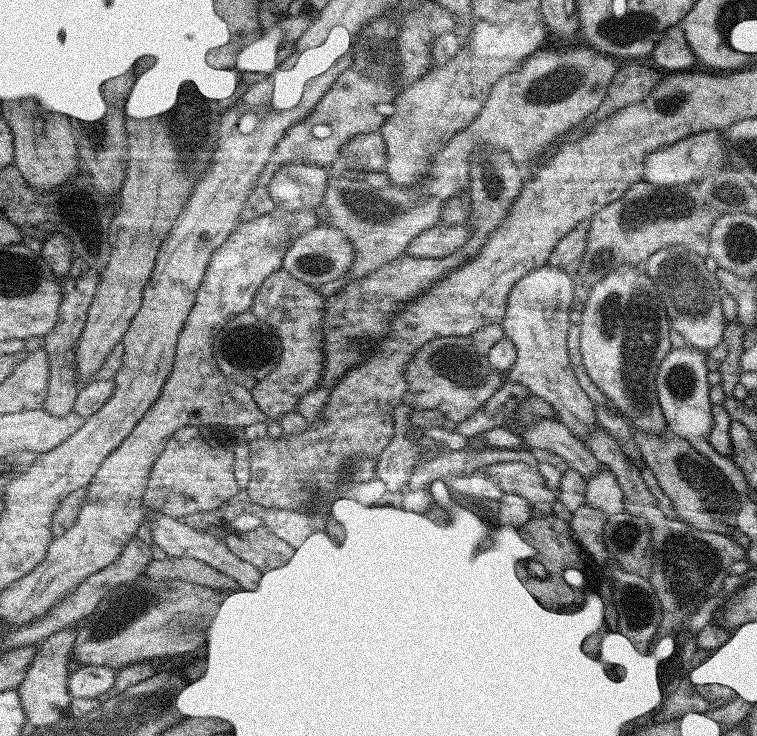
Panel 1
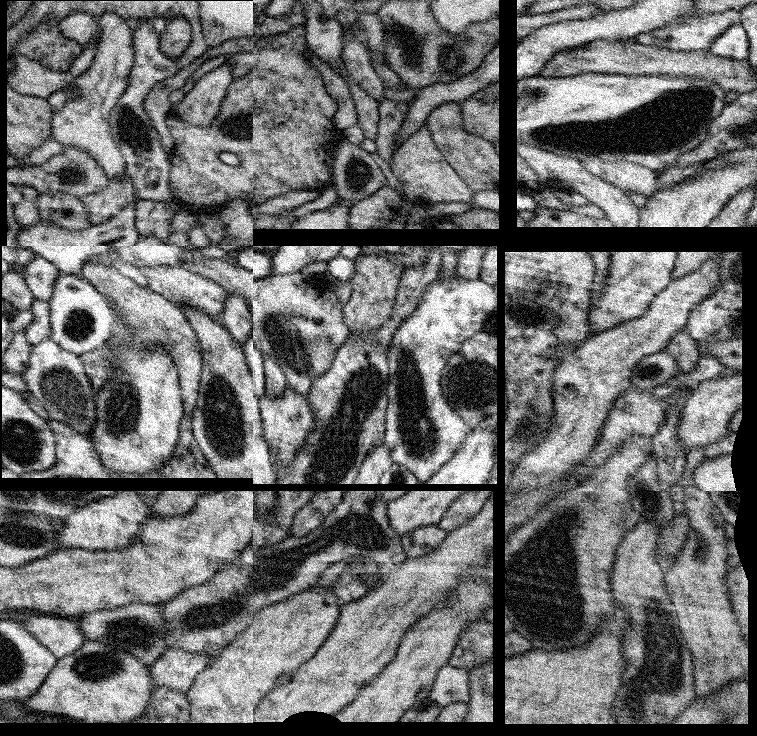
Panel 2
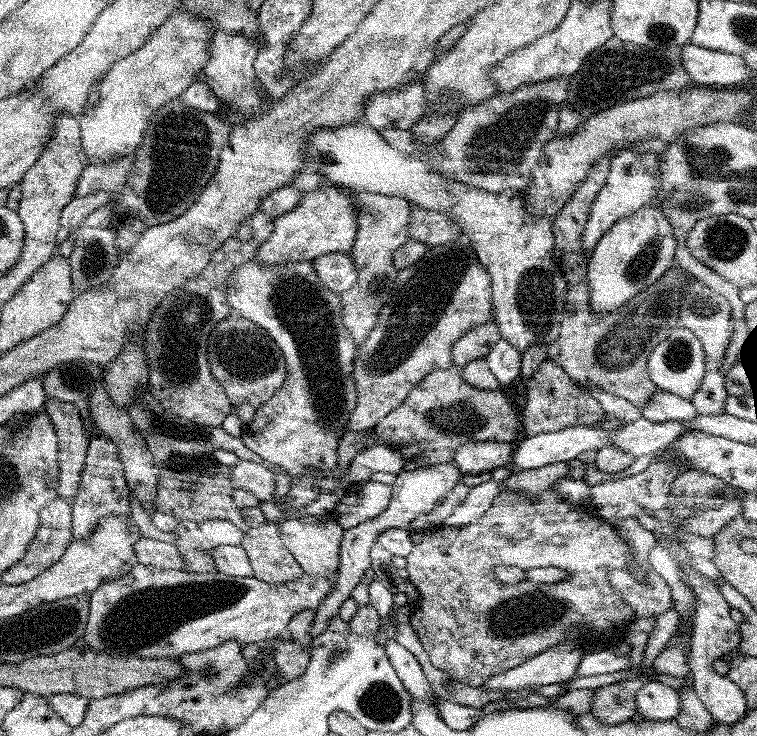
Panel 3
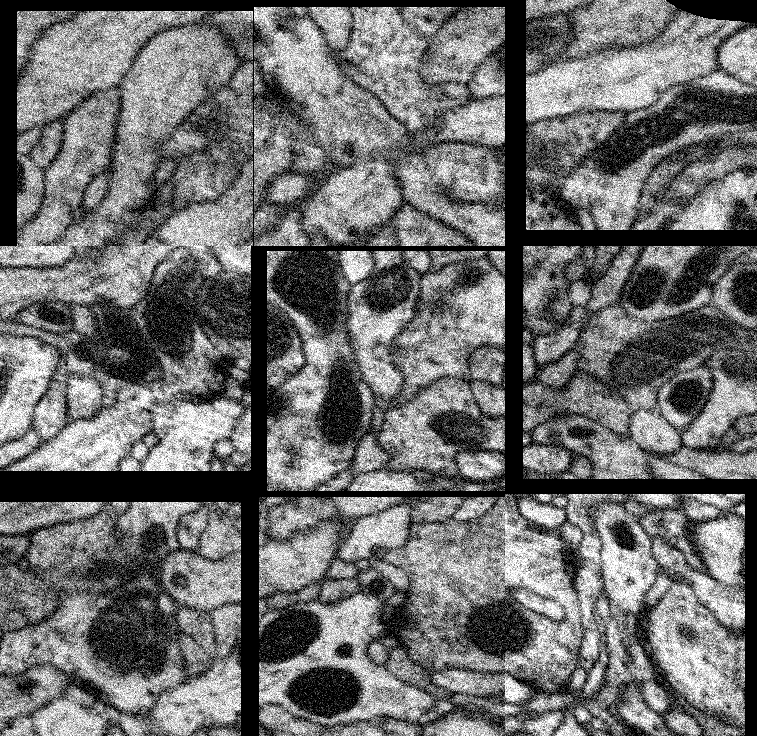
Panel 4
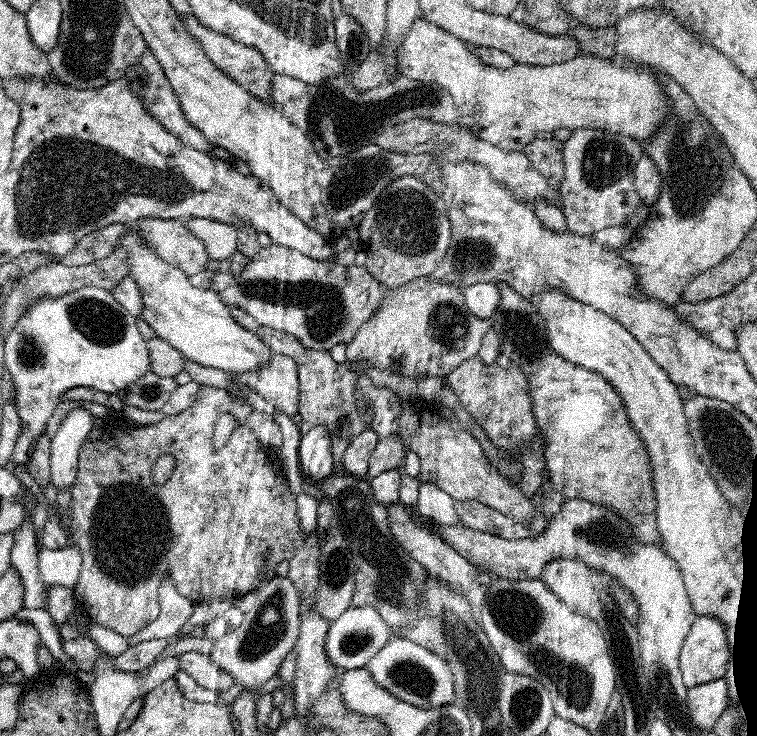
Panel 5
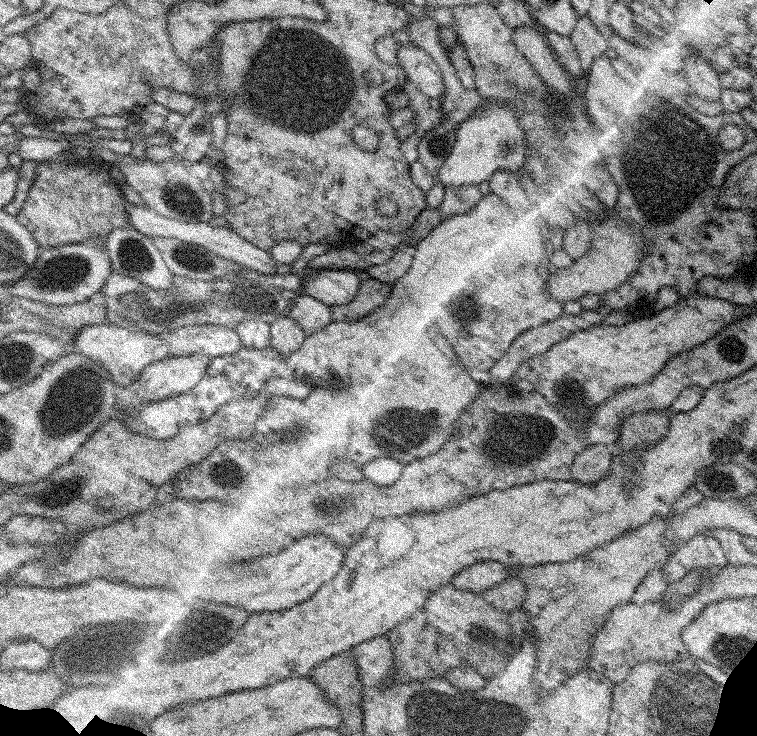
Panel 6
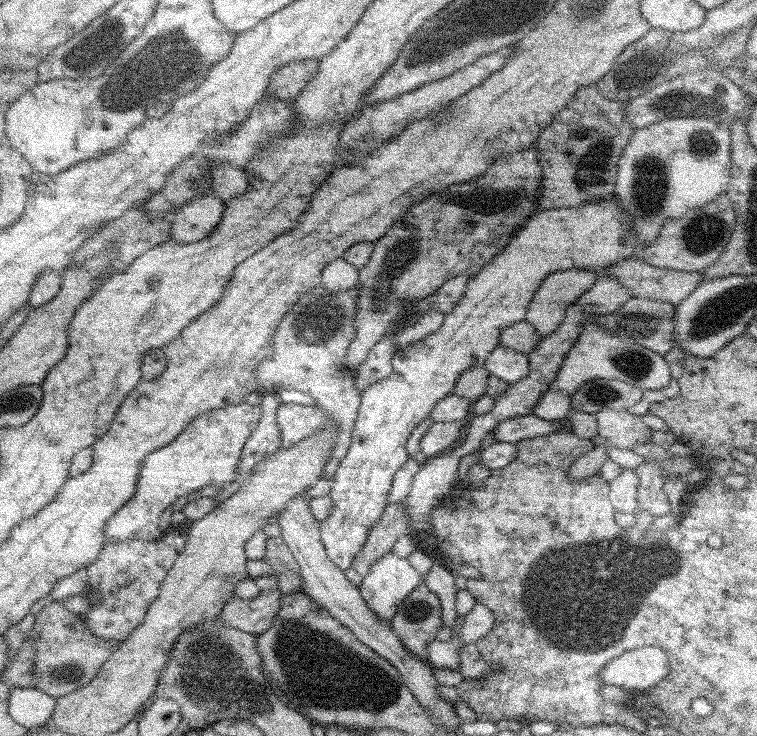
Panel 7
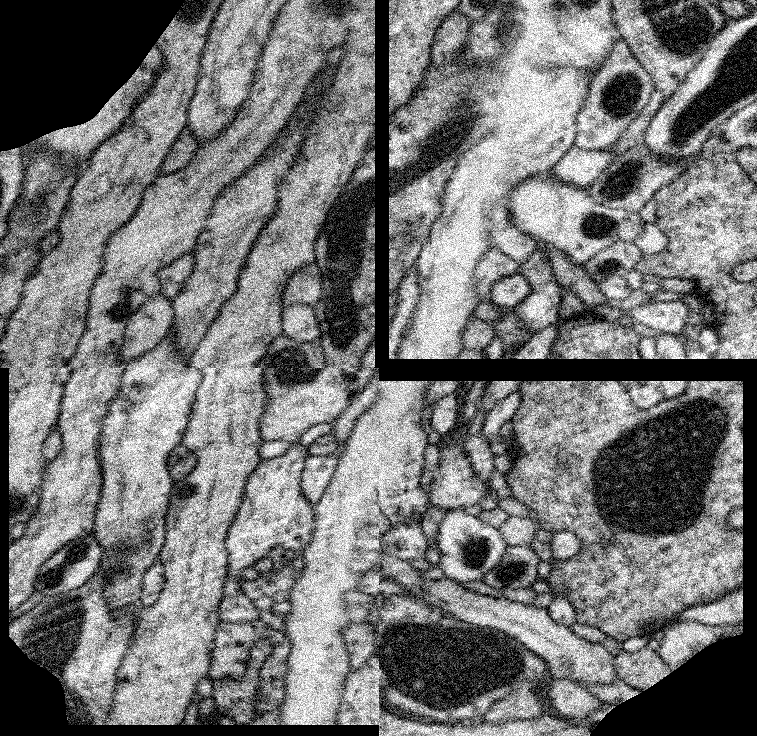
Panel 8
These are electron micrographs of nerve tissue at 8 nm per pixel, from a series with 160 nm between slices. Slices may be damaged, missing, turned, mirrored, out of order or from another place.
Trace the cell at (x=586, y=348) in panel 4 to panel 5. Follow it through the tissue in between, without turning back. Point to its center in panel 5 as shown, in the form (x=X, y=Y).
(x=447, y=630)

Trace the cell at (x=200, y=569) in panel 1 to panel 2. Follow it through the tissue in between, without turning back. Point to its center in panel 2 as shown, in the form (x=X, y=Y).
(x=629, y=176)

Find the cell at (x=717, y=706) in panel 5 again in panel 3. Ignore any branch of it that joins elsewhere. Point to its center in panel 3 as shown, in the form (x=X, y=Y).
(x=737, y=27)

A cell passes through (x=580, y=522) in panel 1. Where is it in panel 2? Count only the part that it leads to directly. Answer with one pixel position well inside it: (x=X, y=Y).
(x=152, y=219)

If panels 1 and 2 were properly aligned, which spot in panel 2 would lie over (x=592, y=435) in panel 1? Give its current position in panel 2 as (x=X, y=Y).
(x=162, y=263)

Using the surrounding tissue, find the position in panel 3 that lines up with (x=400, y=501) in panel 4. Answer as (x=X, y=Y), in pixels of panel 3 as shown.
(x=397, y=507)

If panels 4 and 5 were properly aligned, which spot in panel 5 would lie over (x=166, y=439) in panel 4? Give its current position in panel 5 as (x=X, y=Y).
(x=255, y=185)

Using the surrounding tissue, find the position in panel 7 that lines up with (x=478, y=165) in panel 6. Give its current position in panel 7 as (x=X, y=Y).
(x=371, y=604)

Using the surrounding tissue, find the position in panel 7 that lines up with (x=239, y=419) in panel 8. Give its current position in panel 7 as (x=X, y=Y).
(x=225, y=352)

